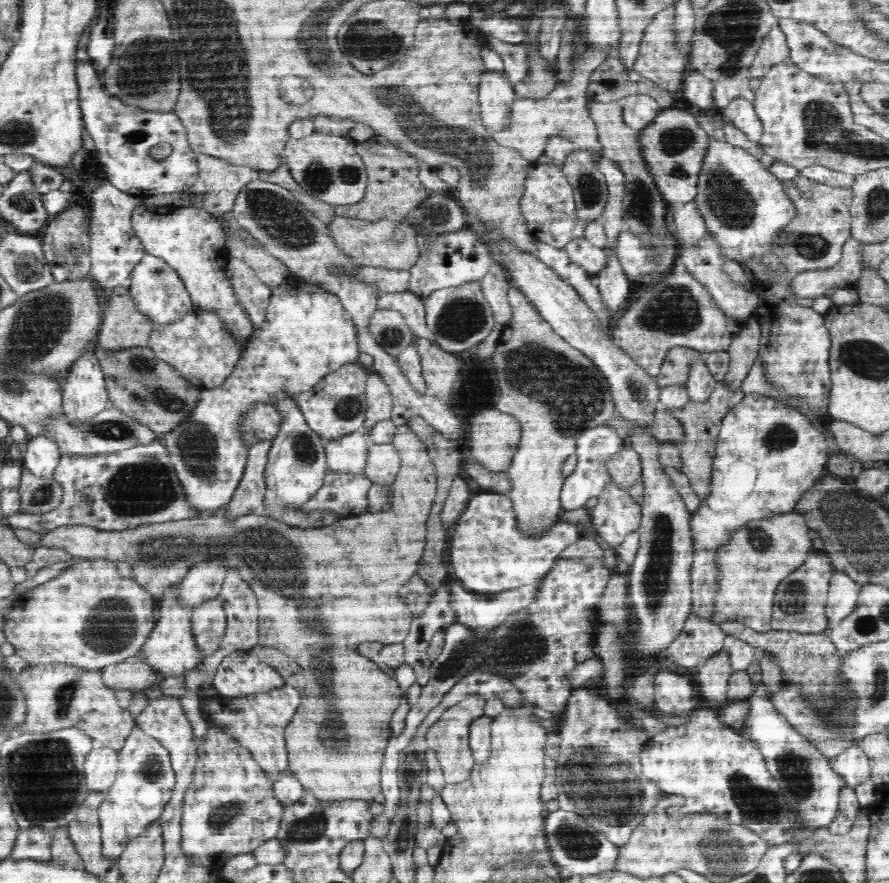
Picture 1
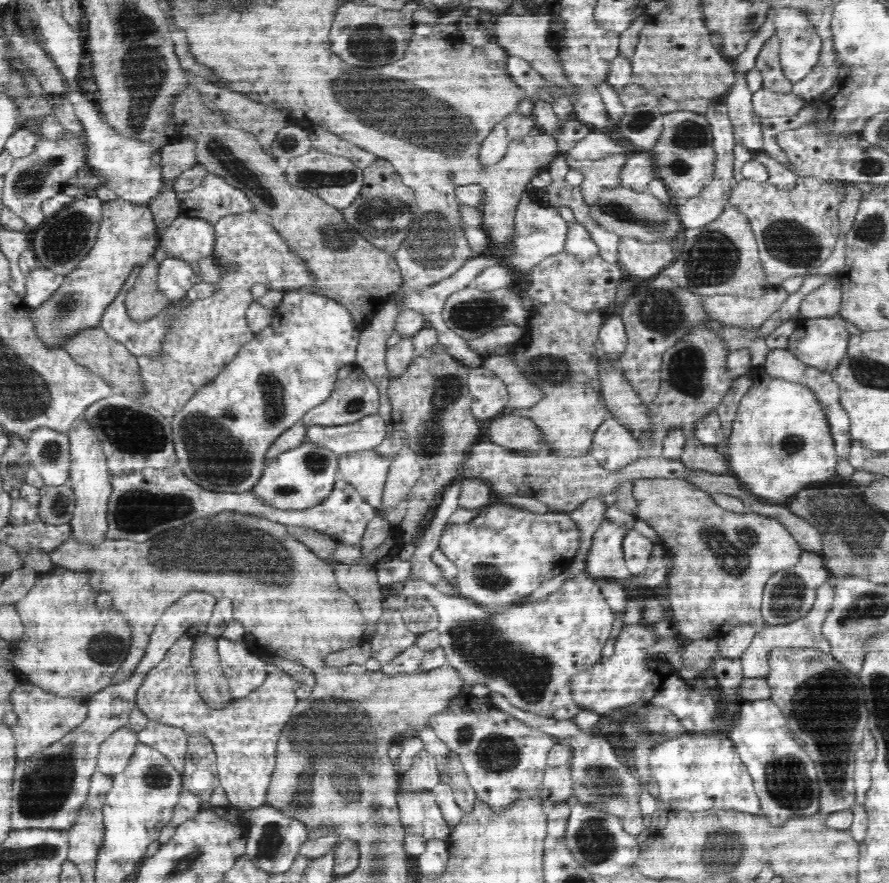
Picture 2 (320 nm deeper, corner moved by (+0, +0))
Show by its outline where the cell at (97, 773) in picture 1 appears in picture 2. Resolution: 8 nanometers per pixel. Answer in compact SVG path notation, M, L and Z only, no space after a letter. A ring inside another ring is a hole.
M128 726L113 732L100 745L97 771L105 776L114 776L124 772L138 742L137 731L133 731Z

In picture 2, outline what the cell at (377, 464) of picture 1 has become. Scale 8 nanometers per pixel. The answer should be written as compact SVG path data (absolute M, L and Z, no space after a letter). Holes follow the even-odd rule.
M405 446L393 457L390 464L382 494L384 508L396 507L402 500L406 500L408 492L420 476L422 469L417 454Z

